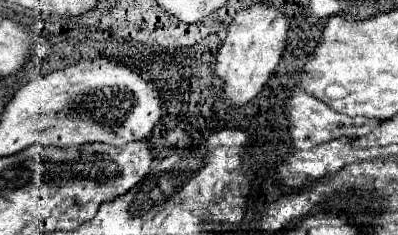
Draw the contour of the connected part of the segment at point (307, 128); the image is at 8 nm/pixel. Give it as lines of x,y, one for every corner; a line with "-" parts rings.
292,88
290,94
288,94
288,100
286,100
286,118
288,118
288,132
290,132
290,138
292,138
292,144
296,148
302,148
302,150
308,150
308,148
314,148
318,144
324,144
324,142
330,142
330,140
336,140
336,138
360,138
360,136
366,136
370,134
374,128
380,126
380,120
376,118
362,118
362,116
346,116
346,114
340,114
340,112
334,112
332,108
328,108
324,102
316,100
314,96
308,96
302,88

